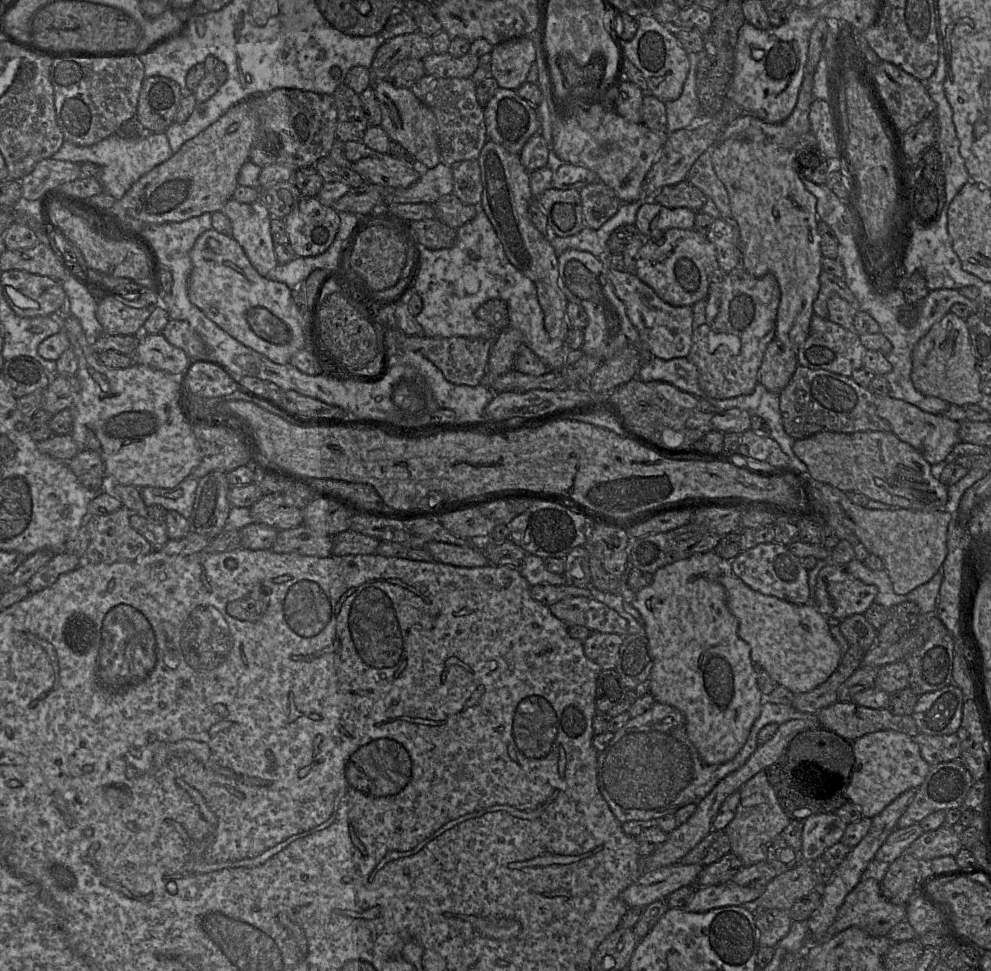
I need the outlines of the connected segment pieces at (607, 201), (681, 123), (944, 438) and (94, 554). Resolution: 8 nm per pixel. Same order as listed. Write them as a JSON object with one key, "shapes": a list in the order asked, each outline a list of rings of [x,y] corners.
{"shapes":[[[[601,181],[579,190],[585,227],[599,229],[622,204],[612,188]]],[[[688,53],[688,58],[690,61],[690,70],[680,97],[674,101],[664,103],[667,117],[667,133],[673,133],[690,126],[694,119],[701,113],[696,92],[698,53]]],[[[875,396],[877,415],[888,421],[892,432],[903,442],[916,449],[930,465],[944,465],[949,461],[954,446],[961,442],[959,428],[961,421],[951,420],[941,414],[925,412],[918,407],[888,396]]],[[[121,507],[107,515],[88,516],[84,525],[90,532],[90,542],[84,561],[91,564],[112,564],[133,561],[150,554],[155,547],[131,526],[130,515],[128,509]]]]}

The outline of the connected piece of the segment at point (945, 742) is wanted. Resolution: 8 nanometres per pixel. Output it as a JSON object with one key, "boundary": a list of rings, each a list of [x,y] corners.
{"boundary":[[[957,733],[949,735],[917,734],[912,737],[920,748],[921,756],[931,766],[961,758],[961,741]]]}

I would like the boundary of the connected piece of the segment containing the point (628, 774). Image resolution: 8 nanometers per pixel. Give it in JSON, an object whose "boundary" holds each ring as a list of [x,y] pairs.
{"boundary":[[[764,699],[761,713],[754,722],[744,746],[737,755],[723,764],[708,765],[702,761],[687,736],[683,714],[672,706],[655,701],[653,706],[645,713],[630,718],[614,733],[607,747],[598,753],[597,779],[600,792],[616,819],[621,823],[632,820],[658,819],[667,814],[675,814],[677,810],[688,804],[698,805],[719,781],[742,767],[757,749],[758,733],[765,725],[769,723],[781,725],[790,720],[818,722],[817,714],[800,712],[792,705],[774,704]]]}

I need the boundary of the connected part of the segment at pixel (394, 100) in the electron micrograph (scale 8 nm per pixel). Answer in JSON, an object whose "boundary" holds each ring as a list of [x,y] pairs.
{"boundary":[[[380,80],[373,85],[375,97],[381,110],[380,127],[391,141],[399,143],[414,158],[420,169],[428,169],[442,162],[440,159],[436,120],[432,111],[409,88],[399,88],[388,80]]]}

